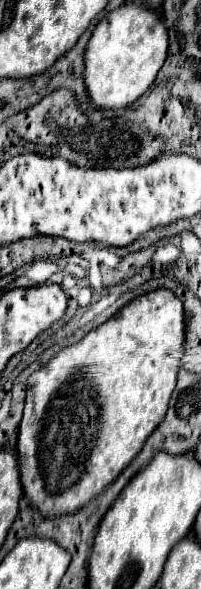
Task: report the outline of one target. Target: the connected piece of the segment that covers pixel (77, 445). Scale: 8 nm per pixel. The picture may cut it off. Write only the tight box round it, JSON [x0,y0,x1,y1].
[17,288,183,516]

